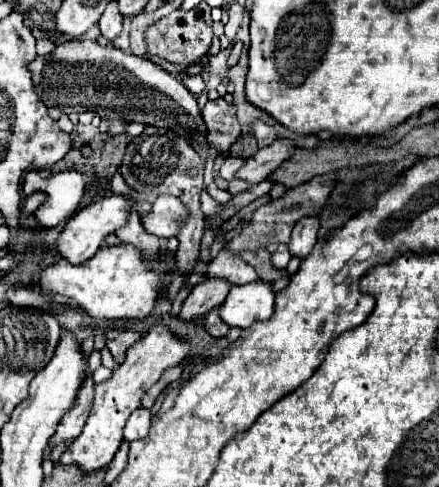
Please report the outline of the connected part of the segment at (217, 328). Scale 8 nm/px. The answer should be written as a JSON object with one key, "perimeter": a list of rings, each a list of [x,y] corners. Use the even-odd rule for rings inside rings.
{"perimeter":[[[220,308],[210,310],[210,314],[204,318],[204,328],[206,328],[206,332],[208,332],[210,336],[214,336],[214,338],[226,336],[228,330],[230,330],[230,326],[220,318]]]}

